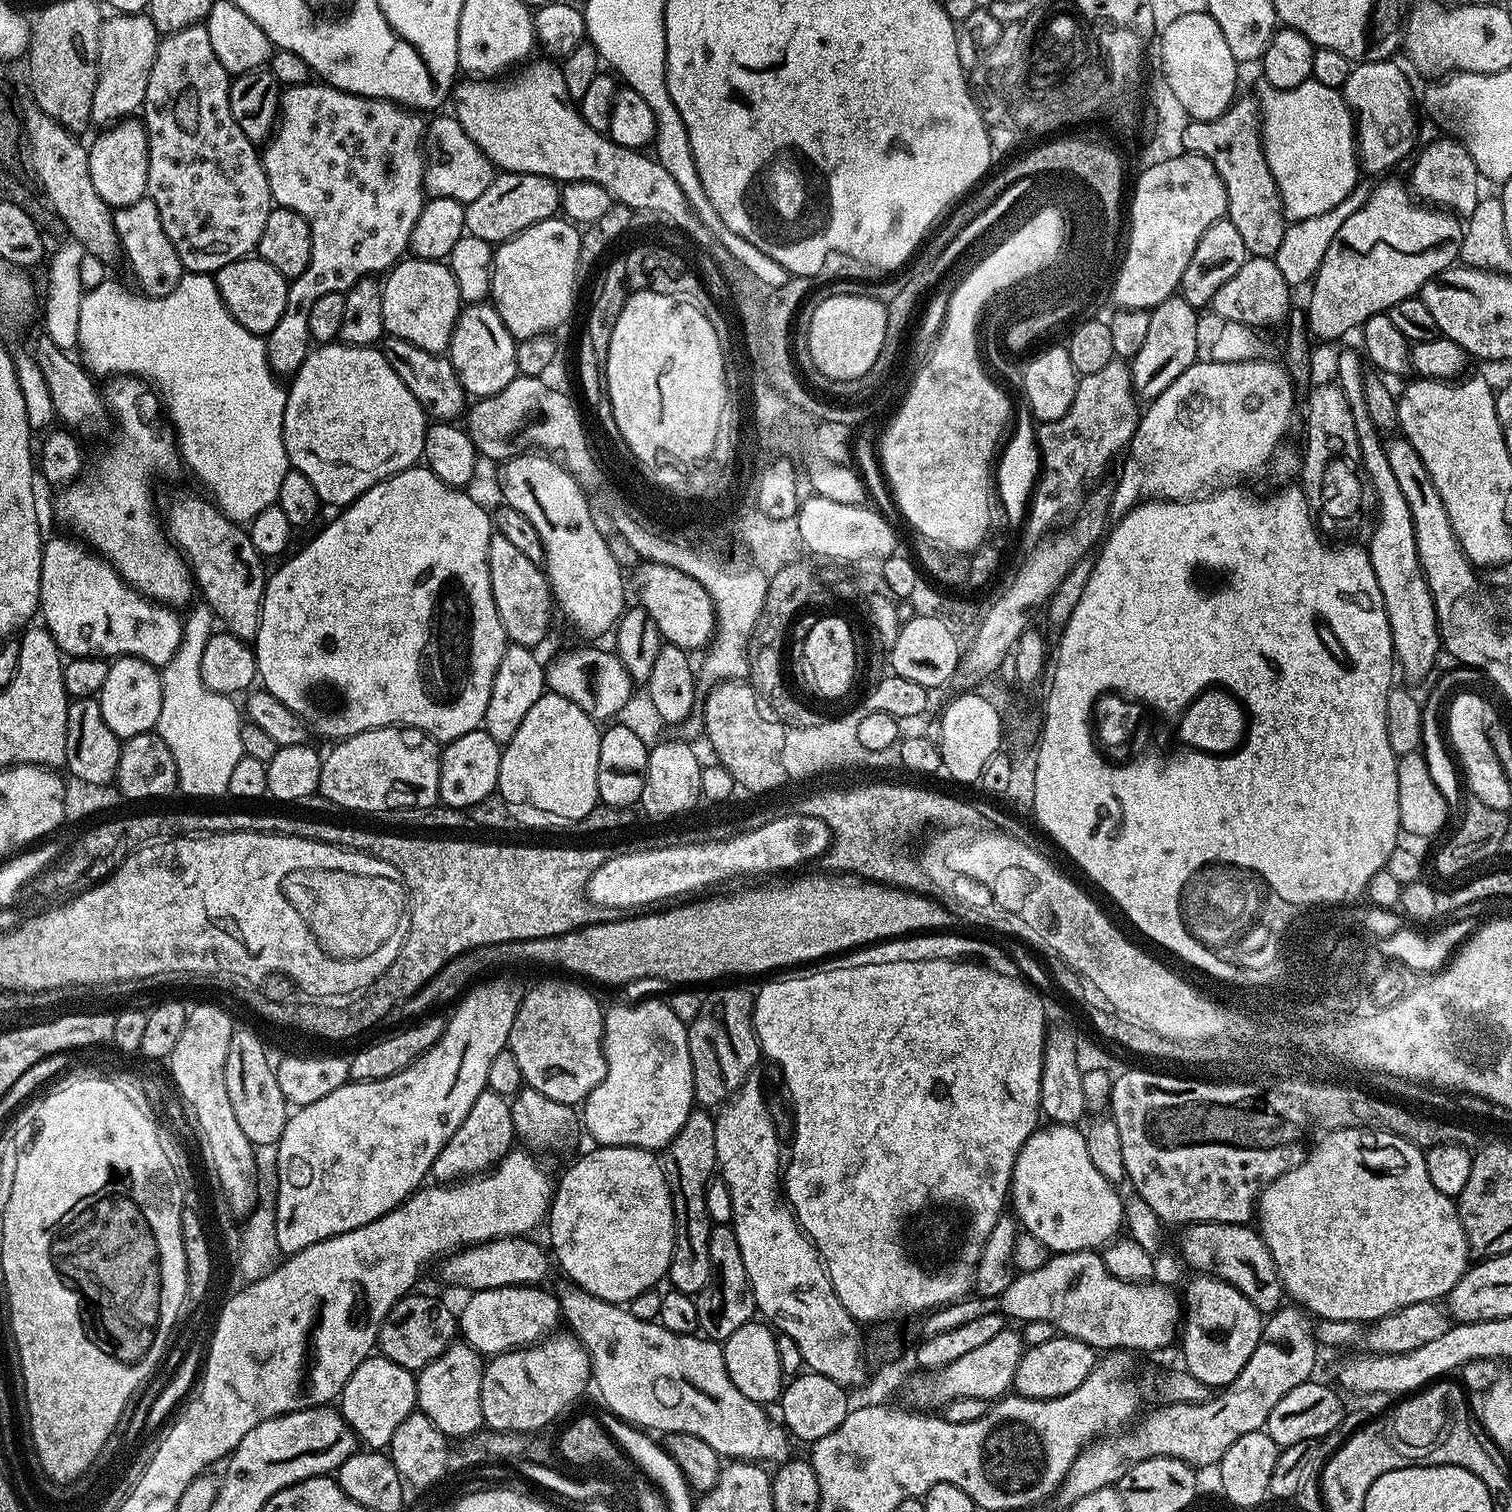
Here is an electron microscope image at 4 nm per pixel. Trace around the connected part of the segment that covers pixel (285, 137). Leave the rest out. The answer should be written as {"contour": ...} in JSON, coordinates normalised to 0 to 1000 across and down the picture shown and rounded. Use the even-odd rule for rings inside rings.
{"contour":[[[207,54],[194,56],[188,58],[187,60],[186,60],[184,81],[182,83],[179,92],[173,98],[175,112],[176,112],[176,118],[179,120],[181,133],[182,133],[185,137],[191,138],[197,142],[200,142],[200,144],[202,144],[202,147],[205,149],[205,157],[206,158],[205,173],[200,182],[195,183],[195,185],[191,187],[190,194],[189,194],[189,205],[187,208],[187,210],[184,210],[184,216],[181,216],[181,218],[177,220],[176,222],[177,237],[180,240],[181,244],[185,247],[187,247],[187,246],[195,247],[200,242],[200,239],[204,236],[205,228],[207,227],[207,224],[205,221],[205,202],[208,202],[208,200],[210,200],[210,197],[213,197],[213,194],[221,194],[222,193],[229,194],[237,185],[242,185],[251,181],[249,180],[254,181],[261,177],[265,172],[268,171],[269,167],[271,166],[272,161],[272,153],[282,134],[282,125],[280,123],[280,114],[282,112],[282,79],[280,81],[280,78],[278,77],[280,76],[276,75],[274,73],[271,73],[269,71],[265,70],[259,66],[249,66],[246,63],[235,63],[233,61],[227,61],[225,58],[221,58],[218,56],[214,54],[206,55]],[[225,82],[228,82],[229,85],[231,85],[231,86],[230,86],[230,87],[233,87],[231,90],[234,90],[234,94],[235,94],[235,95],[239,95],[241,102],[242,102],[243,99],[246,99],[245,97],[247,97],[247,101],[254,101],[254,98],[255,98],[255,99],[257,99],[257,103],[258,103],[258,101],[259,101],[259,102],[262,101],[261,116],[257,116],[257,115],[241,115],[241,118],[239,118],[239,124],[238,124],[237,127],[230,127],[230,120],[225,120]],[[267,99],[269,99],[269,102],[272,99],[272,108],[271,108],[271,106],[269,106],[270,108],[263,107],[263,104],[267,102]]]}

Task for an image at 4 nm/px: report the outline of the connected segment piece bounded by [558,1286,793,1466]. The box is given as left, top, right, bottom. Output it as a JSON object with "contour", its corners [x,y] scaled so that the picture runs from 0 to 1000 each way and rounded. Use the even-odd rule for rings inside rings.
{"contour":[[[375,851],[369,854],[370,869],[372,875],[378,878],[376,878],[378,883],[389,894],[392,903],[391,912],[393,913],[393,918],[394,915],[397,920],[397,923],[399,925],[399,931],[401,933],[423,945],[431,946],[432,948],[459,948],[464,951],[464,954],[467,954],[467,956],[472,958],[477,964],[483,964],[487,967],[505,967],[506,969],[515,970],[524,962],[524,953],[518,941],[513,938],[511,940],[503,929],[496,927],[496,925],[493,925],[493,922],[491,922],[491,919],[488,919],[488,917],[483,914],[479,892],[474,887],[463,882],[446,882],[435,874],[419,872],[415,864],[391,857],[387,852]]]}

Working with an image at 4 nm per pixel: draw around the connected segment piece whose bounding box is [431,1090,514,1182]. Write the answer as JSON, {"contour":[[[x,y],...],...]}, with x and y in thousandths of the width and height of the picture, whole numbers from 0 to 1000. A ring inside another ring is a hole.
{"contour":[[[321,721],[319,724],[316,724],[316,729],[313,729],[313,731],[311,731],[311,737],[308,737],[308,739],[306,739],[306,745],[303,745],[303,747],[300,747],[300,750],[298,750],[295,758],[292,758],[292,761],[290,761],[290,766],[287,766],[286,769],[285,777],[289,778],[289,781],[291,782],[303,782],[306,779],[312,779],[319,776],[330,768],[336,758],[333,757],[337,756],[339,753],[340,753],[340,749],[339,748],[338,729],[331,722]]]}

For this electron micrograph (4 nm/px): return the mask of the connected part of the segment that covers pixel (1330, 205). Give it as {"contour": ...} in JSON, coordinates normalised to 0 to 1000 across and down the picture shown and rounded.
{"contour":[[[866,52],[861,54],[861,57],[856,57],[855,58],[839,58],[835,59],[836,62],[833,62],[833,73],[836,77],[835,79],[835,95],[836,96],[836,101],[837,102],[837,107],[840,110],[840,112],[843,115],[843,119],[847,126],[847,130],[849,134],[849,142],[853,146],[869,144],[872,142],[880,142],[891,129],[896,126],[897,120],[900,118],[901,111],[898,108],[897,100],[897,86],[896,84],[896,74],[892,68],[890,65],[888,60],[886,58],[880,58],[876,57],[874,54]]]}

